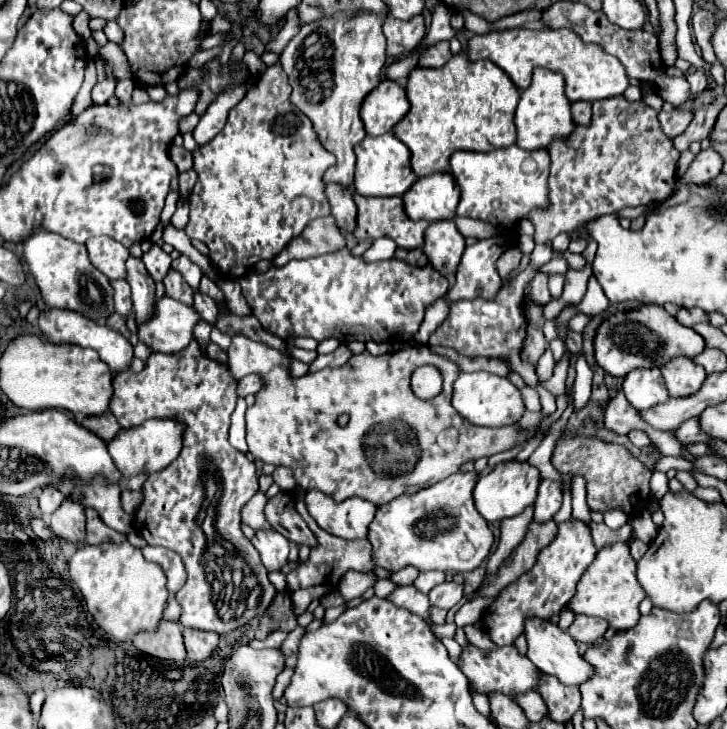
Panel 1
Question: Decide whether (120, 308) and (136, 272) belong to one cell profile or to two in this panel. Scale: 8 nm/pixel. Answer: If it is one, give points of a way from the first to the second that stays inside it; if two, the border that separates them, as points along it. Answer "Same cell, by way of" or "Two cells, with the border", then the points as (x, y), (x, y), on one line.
Two cells, with the border (125, 279), (130, 286), (132, 309)

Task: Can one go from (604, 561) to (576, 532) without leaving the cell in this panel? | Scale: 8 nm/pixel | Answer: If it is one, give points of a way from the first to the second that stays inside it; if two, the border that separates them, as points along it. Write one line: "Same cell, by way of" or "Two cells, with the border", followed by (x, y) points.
Two cells, with the border (569, 604), (573, 599), (581, 576), (584, 576), (587, 568), (590, 568), (598, 551)

